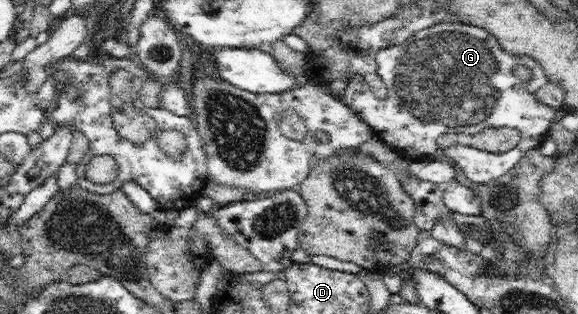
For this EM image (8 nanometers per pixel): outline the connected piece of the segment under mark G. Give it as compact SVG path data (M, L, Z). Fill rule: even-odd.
M440 23L440 25L434 25L434 27L430 27L430 29L416 31L412 37L408 37L408 39L406 39L406 41L402 44L380 49L380 51L375 55L375 61L377 63L377 73L380 75L382 80L384 80L386 88L388 88L388 95L386 95L386 97L378 97L377 95L374 95L374 92L370 89L370 86L368 86L362 75L356 74L354 77L352 77L352 79L350 79L350 81L348 81L344 93L339 95L338 98L342 100L344 104L348 105L348 107L352 108L354 112L358 113L358 115L375 131L375 135L377 137L379 137L391 149L402 155L402 157L408 161L427 161L432 156L443 153L442 151L438 150L436 141L438 141L438 137L440 137L440 135L444 135L445 133L451 132L456 134L473 134L478 133L487 127L509 127L518 129L521 135L521 140L513 151L508 152L508 157L510 157L510 159L508 159L506 171L500 171L500 176L502 176L507 172L510 172L513 167L519 163L519 160L523 157L523 155L530 151L530 149L540 148L542 143L544 143L544 140L549 135L550 123L552 123L552 121L554 121L554 117L556 117L555 107L550 107L540 102L540 100L534 96L536 95L536 91L538 91L538 89L549 82L544 70L542 69L542 66L540 65L540 62L537 62L536 58L532 58L528 55L515 56L510 55L510 53L506 53L504 48L500 46L498 38L494 37L494 35L490 35L486 28L474 27L474 25L462 25L462 23ZM518 64L521 64L526 67L526 69L533 71L533 76L530 81L522 82L520 78L514 76L514 67Z

